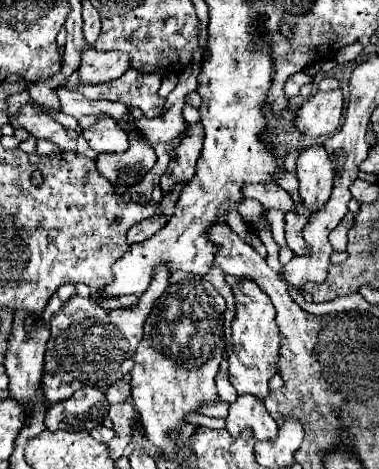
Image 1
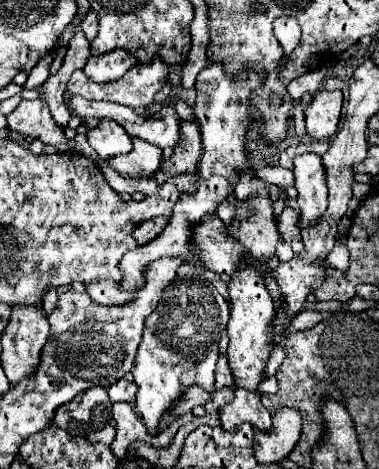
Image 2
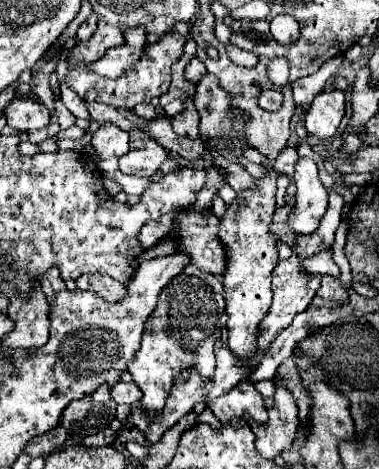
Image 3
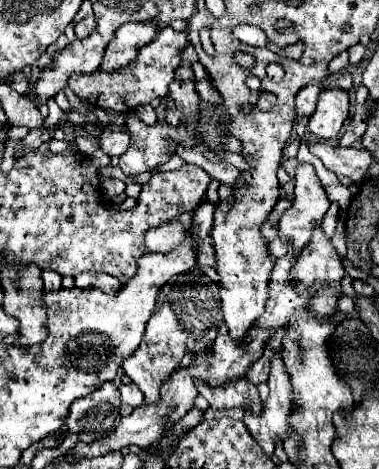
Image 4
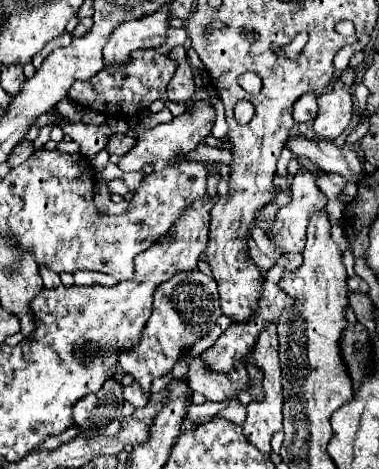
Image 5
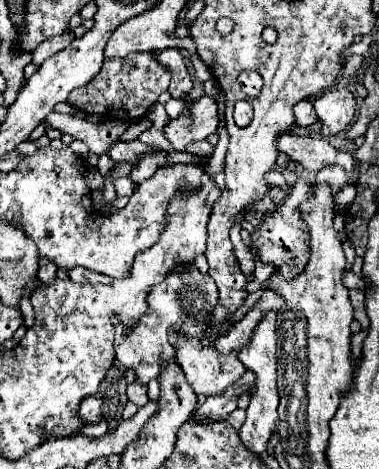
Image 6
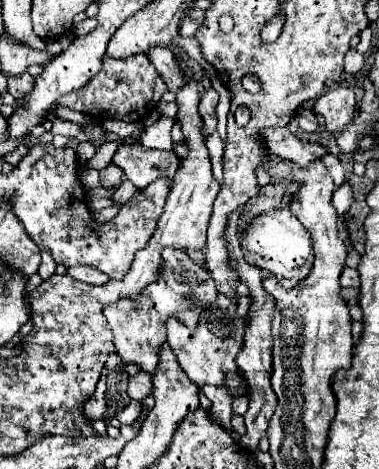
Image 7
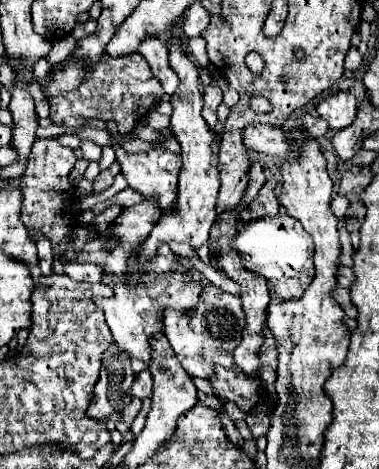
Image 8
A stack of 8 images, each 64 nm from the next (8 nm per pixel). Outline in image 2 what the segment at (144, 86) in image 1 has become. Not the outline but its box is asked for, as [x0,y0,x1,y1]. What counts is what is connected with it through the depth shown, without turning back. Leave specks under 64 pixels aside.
[68,58,168,108]

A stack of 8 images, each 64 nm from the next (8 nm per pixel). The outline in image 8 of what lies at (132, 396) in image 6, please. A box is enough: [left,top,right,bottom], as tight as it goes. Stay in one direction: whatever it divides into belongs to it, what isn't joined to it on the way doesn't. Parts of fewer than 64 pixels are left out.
[130,370,152,398]

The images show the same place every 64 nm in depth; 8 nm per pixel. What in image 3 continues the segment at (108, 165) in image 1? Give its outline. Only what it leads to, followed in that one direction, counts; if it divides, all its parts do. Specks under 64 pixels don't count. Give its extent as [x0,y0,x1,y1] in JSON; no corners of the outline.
[120,130,168,176]

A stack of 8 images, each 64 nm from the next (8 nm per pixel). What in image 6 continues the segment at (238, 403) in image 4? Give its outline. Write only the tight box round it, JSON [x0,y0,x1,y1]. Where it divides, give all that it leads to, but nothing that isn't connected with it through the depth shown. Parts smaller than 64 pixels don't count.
[170,334,246,396]

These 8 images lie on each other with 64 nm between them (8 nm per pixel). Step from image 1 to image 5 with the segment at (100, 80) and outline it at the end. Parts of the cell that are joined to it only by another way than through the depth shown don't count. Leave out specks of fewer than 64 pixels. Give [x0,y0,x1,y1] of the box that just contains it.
[104,6,168,64]

